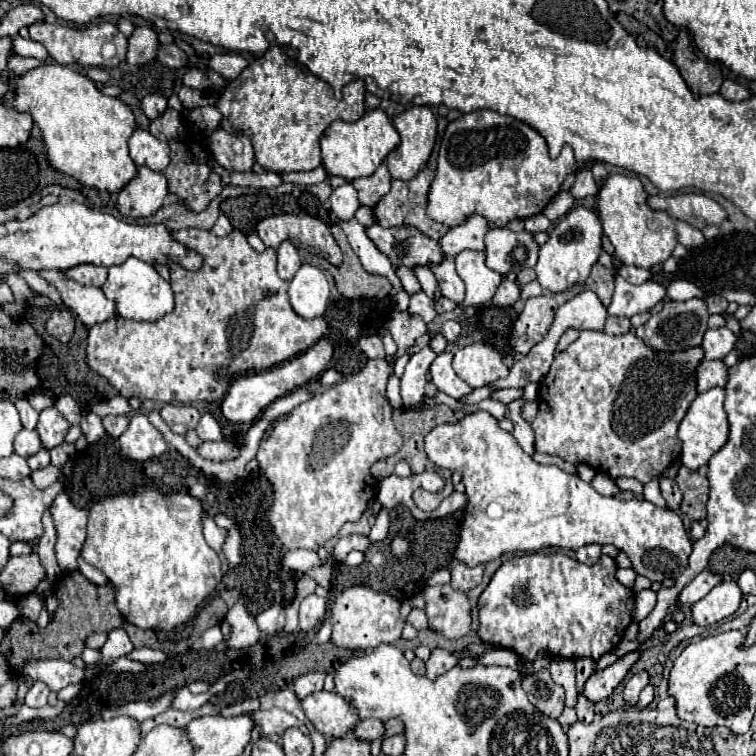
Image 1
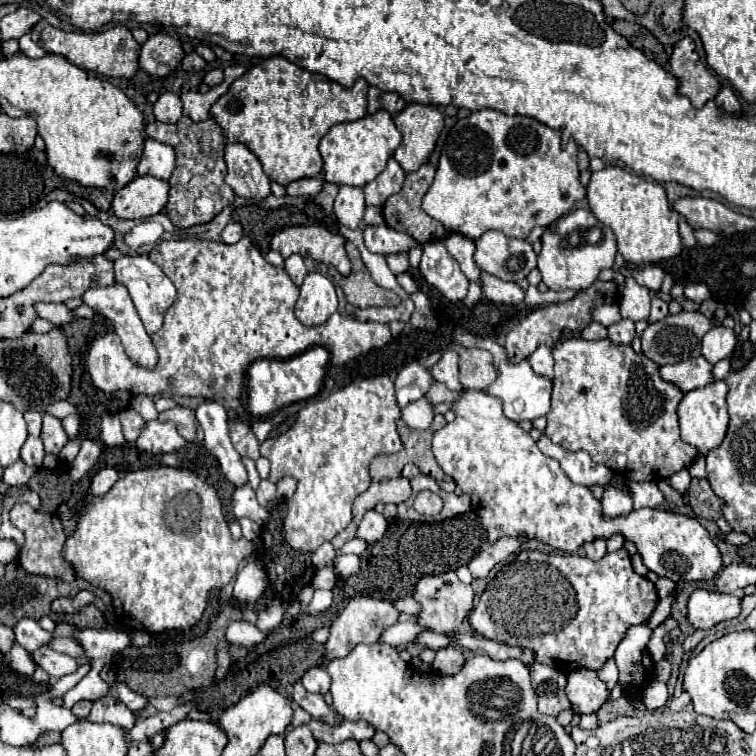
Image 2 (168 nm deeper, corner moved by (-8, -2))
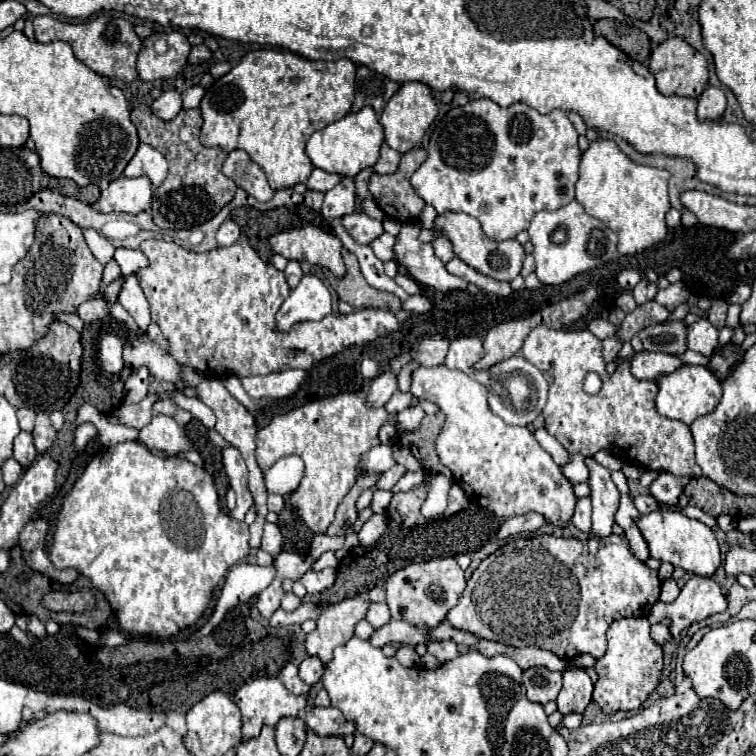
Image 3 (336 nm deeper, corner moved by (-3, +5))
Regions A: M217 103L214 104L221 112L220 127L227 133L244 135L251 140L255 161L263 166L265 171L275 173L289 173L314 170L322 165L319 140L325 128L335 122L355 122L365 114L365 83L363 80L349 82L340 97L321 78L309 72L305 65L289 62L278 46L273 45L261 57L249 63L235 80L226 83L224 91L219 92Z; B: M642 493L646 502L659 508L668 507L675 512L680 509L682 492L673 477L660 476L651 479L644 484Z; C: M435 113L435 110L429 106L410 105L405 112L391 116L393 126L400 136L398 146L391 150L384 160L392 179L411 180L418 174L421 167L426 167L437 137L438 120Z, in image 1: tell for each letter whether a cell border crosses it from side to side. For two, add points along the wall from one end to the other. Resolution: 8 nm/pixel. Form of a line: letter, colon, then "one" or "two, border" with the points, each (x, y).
A: one
B: two, border (658, 477), (658, 488), (666, 506)
C: one

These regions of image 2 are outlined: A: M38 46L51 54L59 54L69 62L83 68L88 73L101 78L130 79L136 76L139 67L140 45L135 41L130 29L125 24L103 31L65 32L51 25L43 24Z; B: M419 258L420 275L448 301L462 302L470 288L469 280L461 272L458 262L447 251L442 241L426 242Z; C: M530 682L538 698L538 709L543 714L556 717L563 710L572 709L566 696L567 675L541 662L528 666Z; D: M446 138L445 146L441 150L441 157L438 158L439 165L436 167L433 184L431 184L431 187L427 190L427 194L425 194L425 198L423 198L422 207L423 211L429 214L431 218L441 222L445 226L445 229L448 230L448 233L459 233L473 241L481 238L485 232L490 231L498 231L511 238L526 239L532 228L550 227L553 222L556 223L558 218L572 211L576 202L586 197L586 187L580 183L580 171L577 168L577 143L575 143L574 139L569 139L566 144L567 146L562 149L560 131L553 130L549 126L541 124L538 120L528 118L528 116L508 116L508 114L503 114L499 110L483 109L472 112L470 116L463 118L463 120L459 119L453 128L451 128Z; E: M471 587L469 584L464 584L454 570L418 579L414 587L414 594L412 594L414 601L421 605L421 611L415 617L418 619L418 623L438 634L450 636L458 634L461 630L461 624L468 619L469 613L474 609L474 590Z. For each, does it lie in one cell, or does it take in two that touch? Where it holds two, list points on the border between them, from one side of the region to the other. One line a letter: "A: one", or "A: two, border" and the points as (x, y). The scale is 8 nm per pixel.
A: one
B: one
C: one
D: one
E: one

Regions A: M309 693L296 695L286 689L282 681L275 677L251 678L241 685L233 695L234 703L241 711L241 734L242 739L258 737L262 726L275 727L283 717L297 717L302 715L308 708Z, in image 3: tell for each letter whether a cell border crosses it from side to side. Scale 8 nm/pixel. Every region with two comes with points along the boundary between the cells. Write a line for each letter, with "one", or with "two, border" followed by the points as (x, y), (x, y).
A: one

